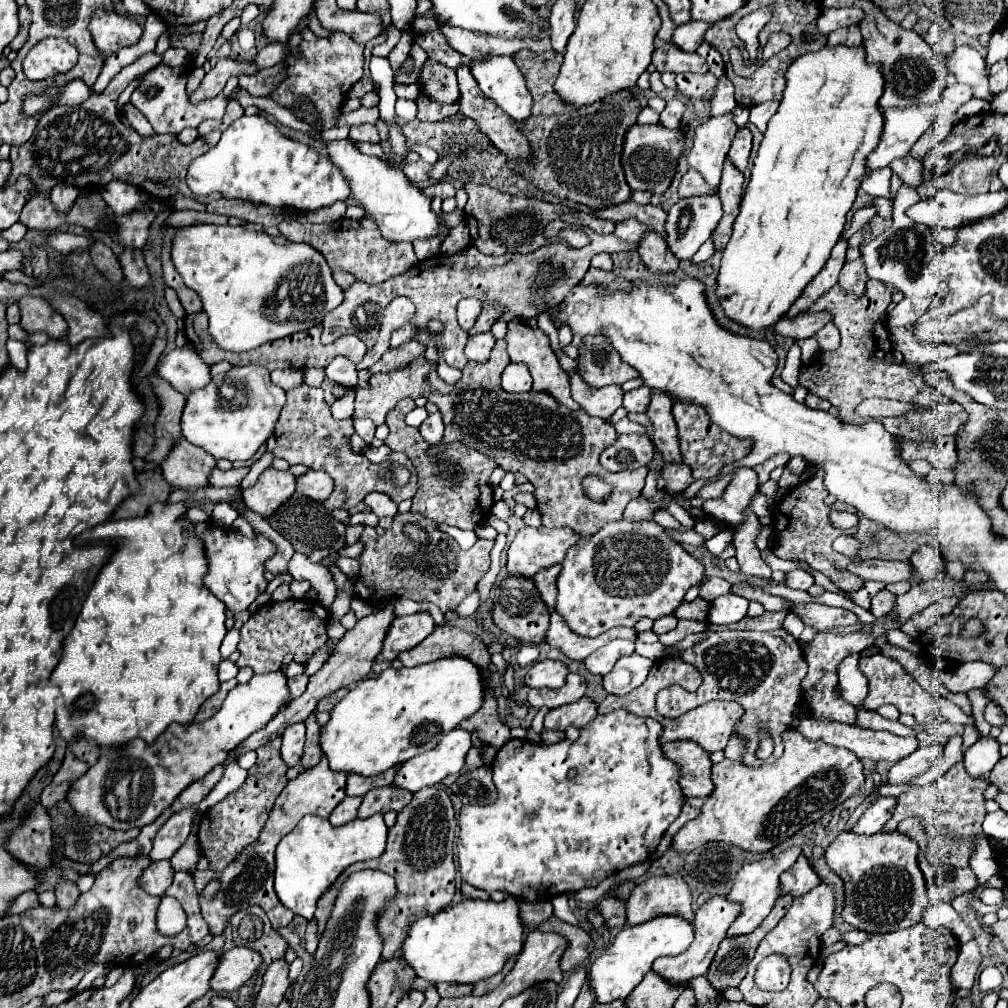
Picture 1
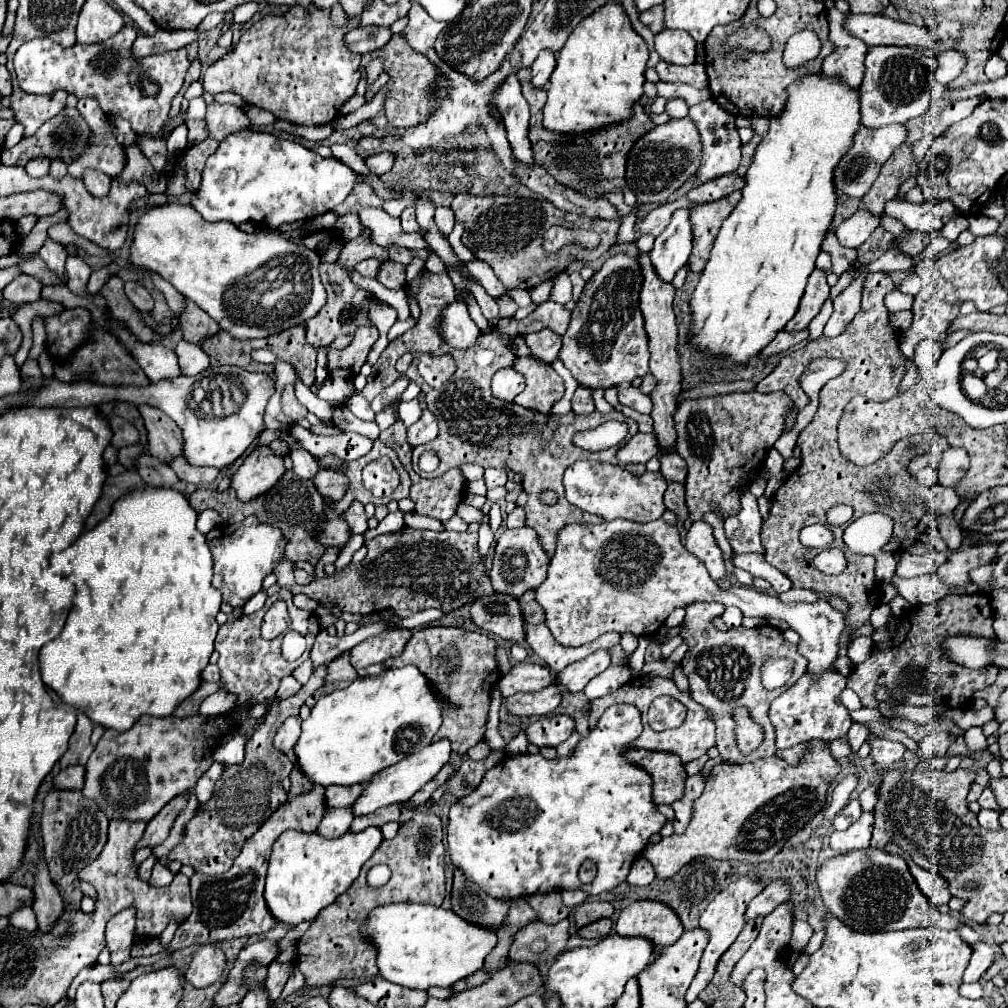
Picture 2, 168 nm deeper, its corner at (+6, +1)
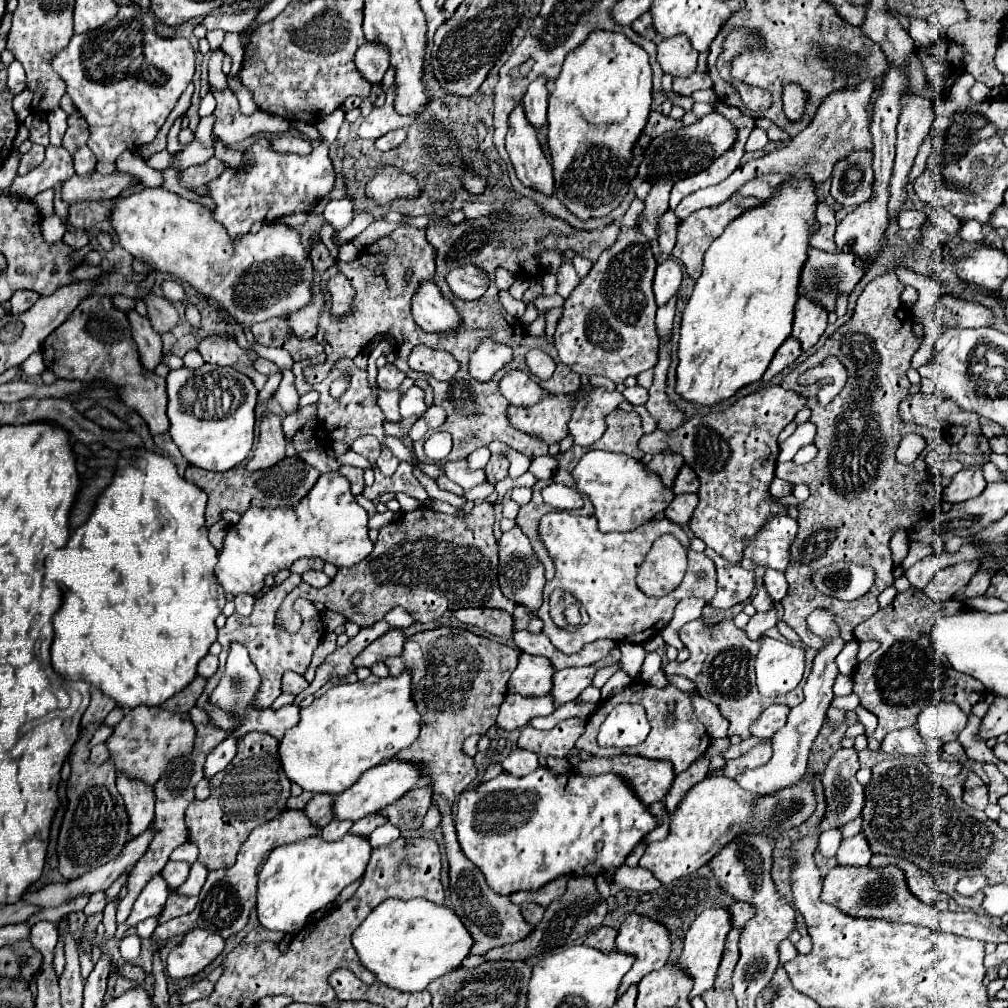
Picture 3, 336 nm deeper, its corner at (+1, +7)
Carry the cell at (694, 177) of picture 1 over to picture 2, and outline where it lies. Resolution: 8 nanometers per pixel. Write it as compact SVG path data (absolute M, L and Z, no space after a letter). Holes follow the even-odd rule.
M716 177L698 187L692 187L684 197L688 201L692 201L694 205L698 205L698 203L708 203L708 201L726 197L728 193L742 189L742 187L744 187L744 179L740 179L740 177Z

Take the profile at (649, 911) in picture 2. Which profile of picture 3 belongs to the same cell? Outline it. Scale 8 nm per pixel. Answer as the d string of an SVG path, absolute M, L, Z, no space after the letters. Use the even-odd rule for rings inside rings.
M631 913L631 915L627 915L625 923L623 923L621 929L619 929L619 935L617 935L617 941L615 941L615 949L635 957L635 963L633 963L631 971L623 977L623 981L621 981L621 985L619 985L619 995L617 995L617 997L621 997L621 995L627 991L627 987L637 985L645 975L649 975L651 971L661 969L661 967L667 963L669 953L671 953L671 941L669 941L667 929L665 929L661 923Z

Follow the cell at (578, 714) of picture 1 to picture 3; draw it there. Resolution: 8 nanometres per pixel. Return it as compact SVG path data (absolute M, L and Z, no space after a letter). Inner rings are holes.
M579 717L565 719L551 731L537 731L527 725L523 727L517 745L521 749L537 753L539 757L567 757L583 731L585 721Z

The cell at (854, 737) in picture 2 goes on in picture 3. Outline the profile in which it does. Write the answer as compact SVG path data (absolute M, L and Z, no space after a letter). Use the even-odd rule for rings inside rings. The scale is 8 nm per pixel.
M839 749L827 763L825 771L823 771L823 789L825 789L825 801L827 801L827 809L825 809L825 817L821 819L821 833L827 829L841 829L843 825L847 825L849 821L853 821L855 817L861 815L863 803L865 803L865 795L863 795L863 787L861 783L855 779L855 773L859 771L859 759L857 759L857 751L855 749Z

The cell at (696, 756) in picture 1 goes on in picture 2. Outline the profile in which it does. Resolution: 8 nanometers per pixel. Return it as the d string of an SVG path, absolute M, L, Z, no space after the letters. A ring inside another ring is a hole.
M630 749L626 757L644 767L654 777L654 801L672 805L684 795L686 769L672 753L650 753L648 749Z

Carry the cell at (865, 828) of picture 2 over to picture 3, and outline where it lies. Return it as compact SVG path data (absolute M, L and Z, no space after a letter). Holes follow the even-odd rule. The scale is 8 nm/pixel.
M859 833L851 839L843 839L839 851L837 851L837 865L849 865L849 867L865 867L871 859L871 849L865 841L865 837Z

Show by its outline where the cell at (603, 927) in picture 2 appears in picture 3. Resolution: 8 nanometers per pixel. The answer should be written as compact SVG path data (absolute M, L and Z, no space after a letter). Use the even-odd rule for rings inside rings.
M599 927L595 931L591 931L587 937L585 937L585 945L589 947L595 947L597 951L613 951L615 949L615 937L617 937L617 931L611 929L611 927Z

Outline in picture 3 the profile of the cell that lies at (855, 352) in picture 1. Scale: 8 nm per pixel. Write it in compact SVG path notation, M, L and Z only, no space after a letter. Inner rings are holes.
M891 269L887 275L873 279L865 287L863 297L857 301L851 319L839 327L815 355L807 357L781 381L781 387L795 391L797 375L819 365L829 355L843 359L849 375L843 391L835 395L827 407L817 407L817 403L805 405L811 409L811 421L817 425L815 459L805 465L779 463L775 471L779 479L805 483L811 489L809 499L799 505L799 533L791 547L791 565L785 573L789 588L787 595L781 599L781 605L785 609L783 623L795 629L801 641L817 651L823 647L823 639L811 633L807 627L807 615L815 609L831 611L837 617L835 621L839 623L841 639L851 641L853 629L879 611L879 593L893 585L893 559L889 549L891 535L897 529L909 529L919 519L935 511L935 499L929 495L935 487L927 473L925 457L937 447L939 437L929 437L931 431L927 427L903 423L899 419L899 403L909 395L911 387L907 369L911 367L913 353L921 345L921 337L913 333L912 315L899 301L902 291L903 283ZM859 387L863 387L863 393L853 395ZM905 433L919 433L927 439L923 453L909 465L909 471L903 471L903 465L895 459L895 451ZM835 561L871 565L875 569L875 585L869 593L851 603L835 601L819 593L809 581L811 573Z

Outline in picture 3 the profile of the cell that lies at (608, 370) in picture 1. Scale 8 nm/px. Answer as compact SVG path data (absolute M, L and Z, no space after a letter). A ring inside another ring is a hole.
M633 199L629 211L619 223L617 241L605 249L591 271L571 291L563 303L563 315L555 329L555 347L559 359L579 375L605 375L615 385L629 375L639 375L657 365L659 337L655 333L653 275L657 261L649 239L639 231L639 215L645 203Z

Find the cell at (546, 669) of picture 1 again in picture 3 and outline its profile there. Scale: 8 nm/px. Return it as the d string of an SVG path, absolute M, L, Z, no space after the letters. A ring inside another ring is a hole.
M523 653L509 679L509 693L519 693L523 697L545 697L551 691L553 673L555 671L545 657Z

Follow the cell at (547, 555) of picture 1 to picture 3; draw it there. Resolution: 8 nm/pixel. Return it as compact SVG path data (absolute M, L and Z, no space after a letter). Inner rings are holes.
M517 525L511 531L503 533L499 539L499 587L507 599L527 607L531 615L539 611L545 587L545 567L541 565L541 561L529 545L529 539Z

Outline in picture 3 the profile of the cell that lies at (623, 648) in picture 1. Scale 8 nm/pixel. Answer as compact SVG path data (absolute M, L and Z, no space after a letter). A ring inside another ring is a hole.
M595 665L569 667L569 669L555 671L555 675L553 675L553 689L551 689L551 697L553 697L555 709L559 709L561 705L577 699L581 695L581 691L591 685L595 673L597 673Z

